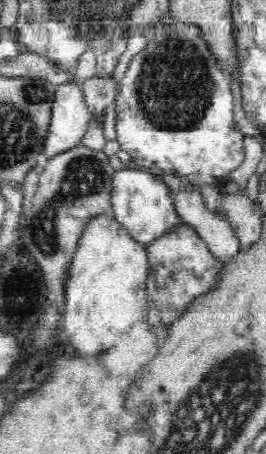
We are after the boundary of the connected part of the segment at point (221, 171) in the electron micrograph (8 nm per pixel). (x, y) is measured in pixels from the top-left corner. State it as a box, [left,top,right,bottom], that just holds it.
[114,18,245,186]

